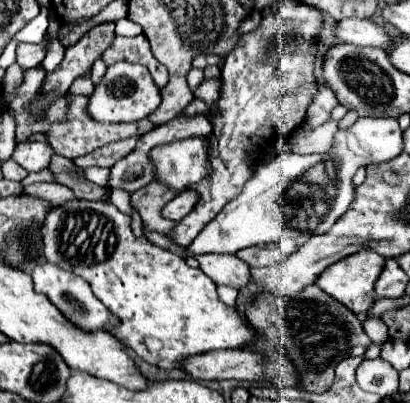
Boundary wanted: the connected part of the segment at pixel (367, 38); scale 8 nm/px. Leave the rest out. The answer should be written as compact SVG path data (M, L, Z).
M343 18L333 24L333 32L343 42L357 46L375 46L387 50L391 44L391 36L383 30L383 26L367 18Z

